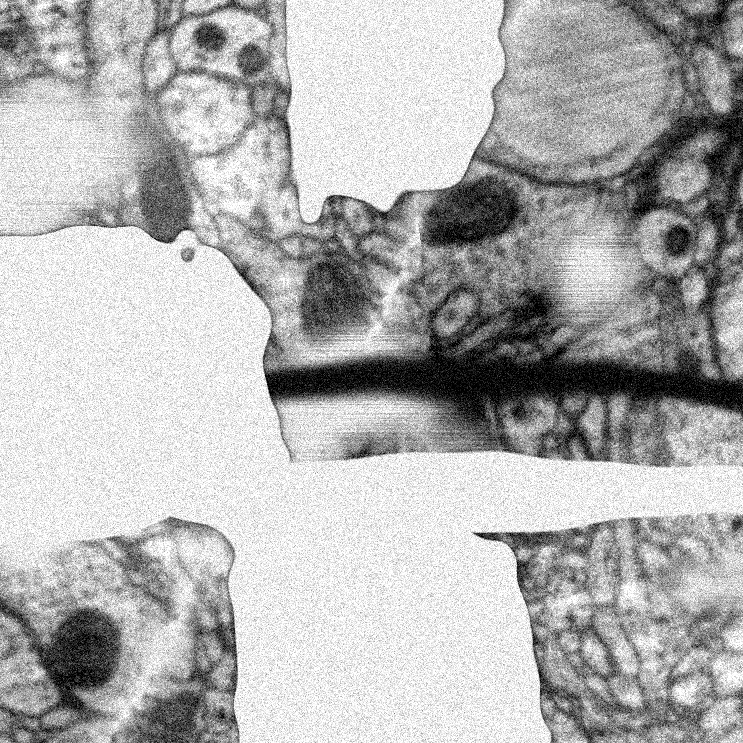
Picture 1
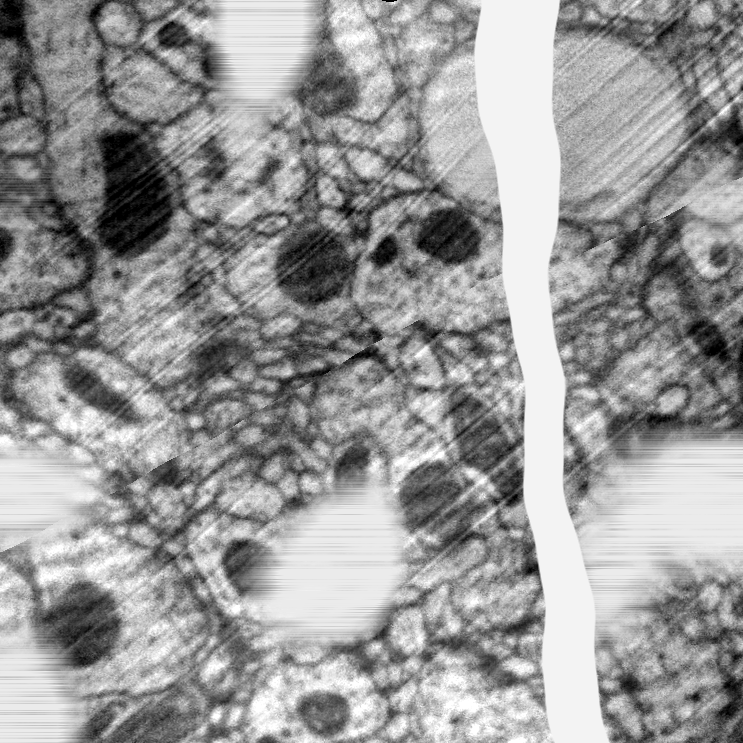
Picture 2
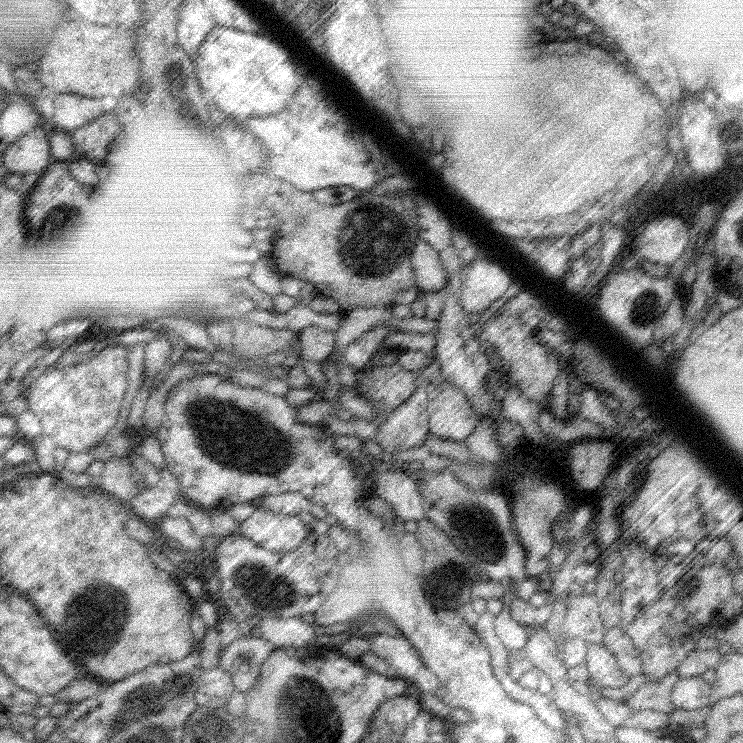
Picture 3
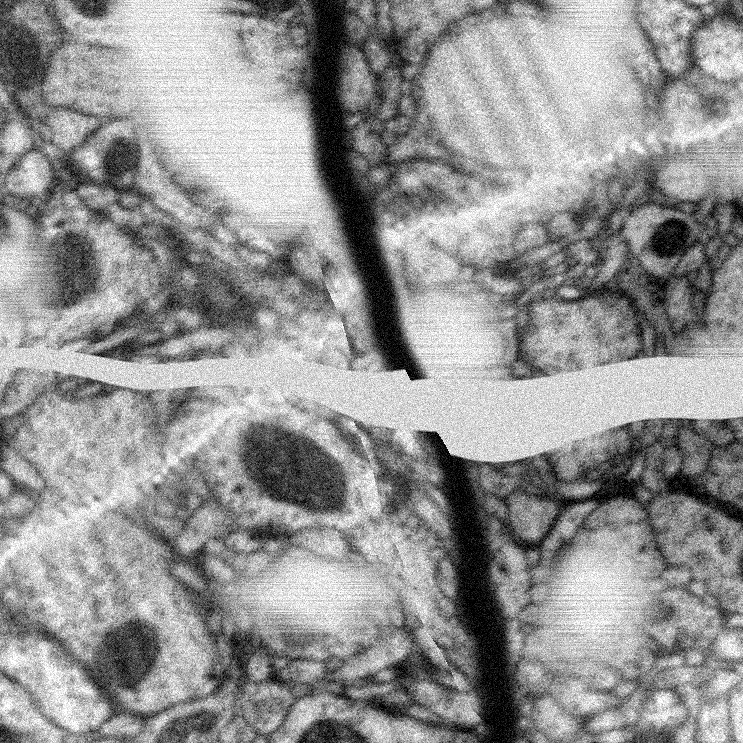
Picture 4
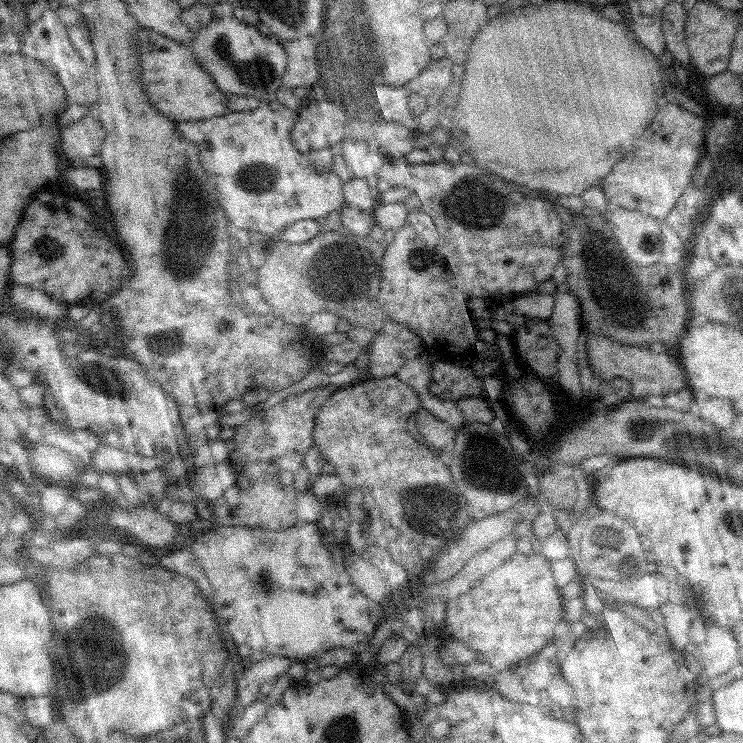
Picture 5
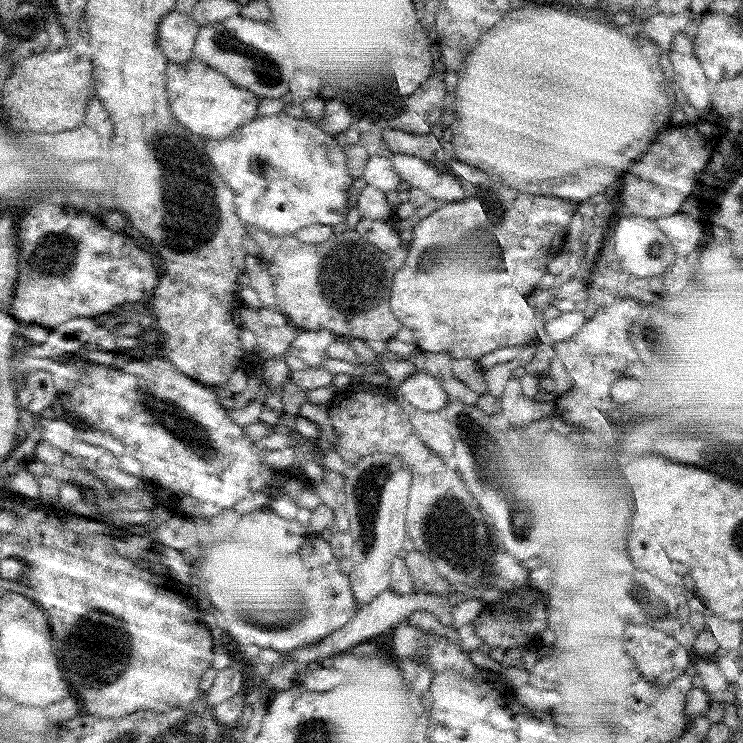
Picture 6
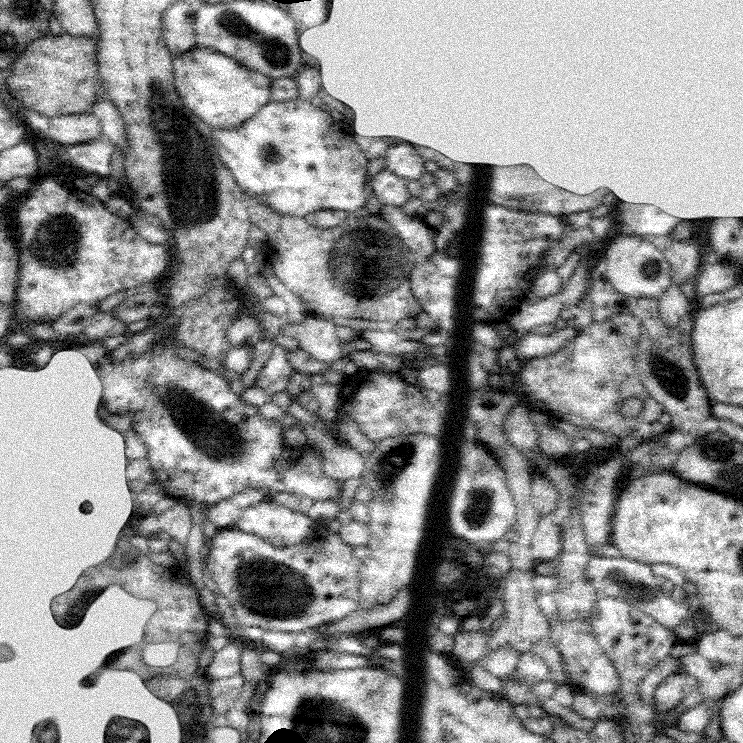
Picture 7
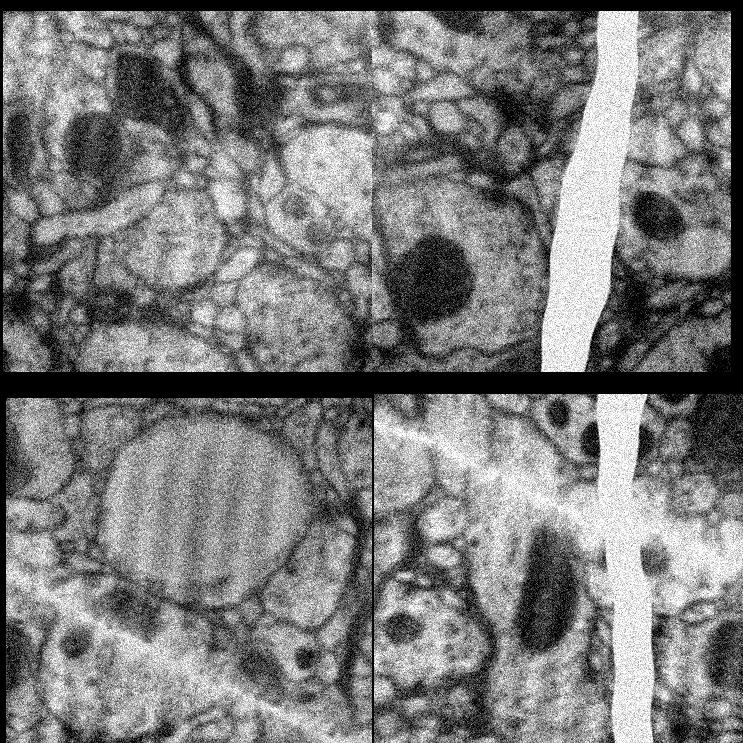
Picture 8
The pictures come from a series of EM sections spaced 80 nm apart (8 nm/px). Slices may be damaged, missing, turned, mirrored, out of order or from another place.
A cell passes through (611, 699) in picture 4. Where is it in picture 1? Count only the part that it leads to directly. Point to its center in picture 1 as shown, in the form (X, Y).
(595, 653)

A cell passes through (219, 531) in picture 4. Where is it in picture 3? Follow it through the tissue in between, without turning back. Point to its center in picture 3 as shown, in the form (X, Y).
(154, 503)

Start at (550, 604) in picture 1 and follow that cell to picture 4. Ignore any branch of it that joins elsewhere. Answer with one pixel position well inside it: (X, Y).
(541, 642)

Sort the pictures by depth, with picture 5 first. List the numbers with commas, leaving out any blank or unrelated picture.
5, 8, 2, 6, 7, 1, 3, 4

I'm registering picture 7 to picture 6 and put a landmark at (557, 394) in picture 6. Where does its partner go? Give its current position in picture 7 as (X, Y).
(520, 373)

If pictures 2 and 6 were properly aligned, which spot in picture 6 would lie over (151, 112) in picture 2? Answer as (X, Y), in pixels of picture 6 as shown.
(204, 120)

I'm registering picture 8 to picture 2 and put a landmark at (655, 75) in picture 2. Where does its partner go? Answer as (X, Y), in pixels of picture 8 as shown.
(280, 462)

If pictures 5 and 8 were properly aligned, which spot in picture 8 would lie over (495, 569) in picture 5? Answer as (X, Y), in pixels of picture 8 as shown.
(157, 197)

